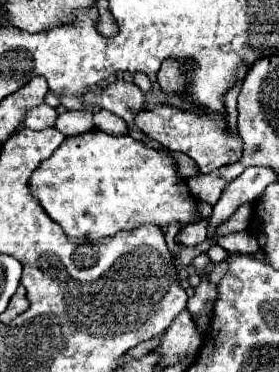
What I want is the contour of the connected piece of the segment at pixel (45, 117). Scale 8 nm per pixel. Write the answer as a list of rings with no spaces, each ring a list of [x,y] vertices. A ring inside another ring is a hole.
[[[43,103],[43,105],[27,111],[27,117],[23,119],[23,127],[27,127],[27,129],[47,129],[47,127],[55,125],[55,119],[57,119],[57,111]]]

